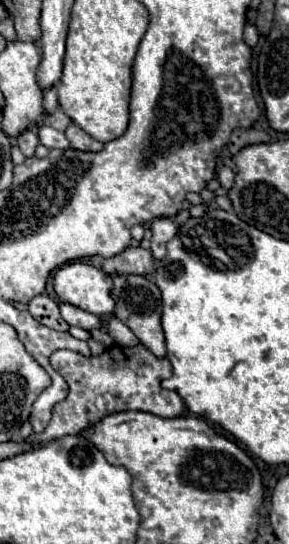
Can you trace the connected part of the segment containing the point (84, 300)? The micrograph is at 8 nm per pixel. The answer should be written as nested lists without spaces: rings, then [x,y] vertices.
[[[69,262],[57,268],[53,288],[61,302],[69,302],[85,312],[107,316],[115,310],[115,300],[111,298],[111,276],[91,264]]]

